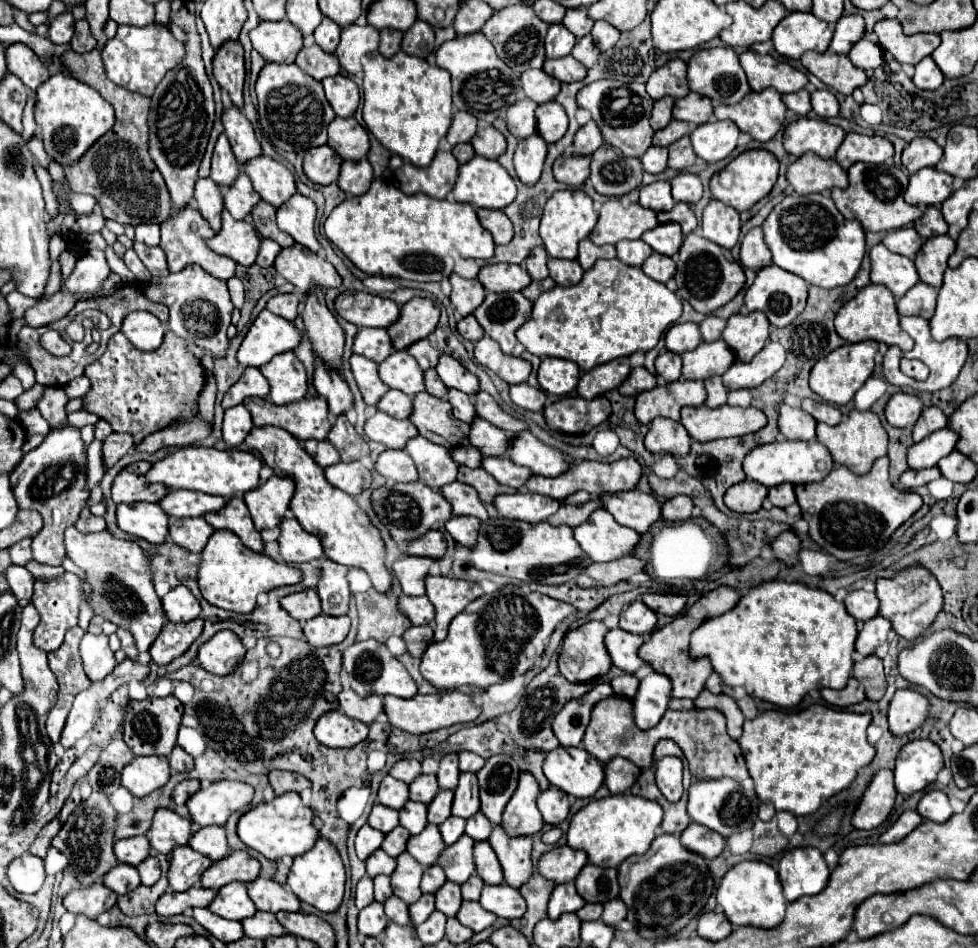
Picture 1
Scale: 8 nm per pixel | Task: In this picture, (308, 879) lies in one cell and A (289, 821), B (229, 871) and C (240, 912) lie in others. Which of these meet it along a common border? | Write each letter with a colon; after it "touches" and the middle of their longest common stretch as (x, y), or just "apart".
A: touches (309, 849)
B: apart
C: apart

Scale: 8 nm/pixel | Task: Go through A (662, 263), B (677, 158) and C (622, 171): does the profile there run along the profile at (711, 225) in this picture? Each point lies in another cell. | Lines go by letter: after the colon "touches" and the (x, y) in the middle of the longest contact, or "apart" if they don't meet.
A: apart
B: apart
C: apart

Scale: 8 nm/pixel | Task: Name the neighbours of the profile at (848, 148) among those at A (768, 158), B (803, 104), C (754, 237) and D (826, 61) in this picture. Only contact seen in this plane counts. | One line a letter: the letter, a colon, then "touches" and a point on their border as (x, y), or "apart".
A: apart
B: apart
C: apart
D: apart

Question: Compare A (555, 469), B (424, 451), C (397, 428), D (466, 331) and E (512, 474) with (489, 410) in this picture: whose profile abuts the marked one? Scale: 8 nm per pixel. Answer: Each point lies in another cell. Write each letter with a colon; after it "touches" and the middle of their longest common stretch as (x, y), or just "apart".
A: touches (518, 432)
B: apart
C: apart
D: apart
E: apart

